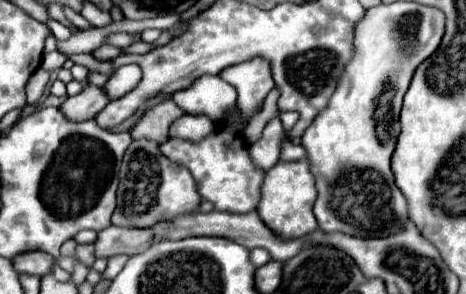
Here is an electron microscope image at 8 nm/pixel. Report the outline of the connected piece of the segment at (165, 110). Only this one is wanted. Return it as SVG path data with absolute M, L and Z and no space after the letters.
M167 98L167 100L161 100L159 104L151 106L145 110L143 118L137 122L137 126L131 130L131 136L133 138L149 138L149 140L155 140L159 144L163 144L167 140L167 130L169 126L185 116L187 112L177 108L177 104Z

